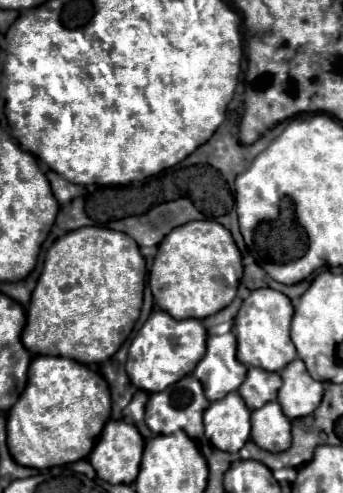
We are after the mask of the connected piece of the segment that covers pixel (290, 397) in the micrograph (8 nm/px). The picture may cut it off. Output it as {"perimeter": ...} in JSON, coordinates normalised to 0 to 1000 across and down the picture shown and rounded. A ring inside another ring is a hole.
{"perimeter":[[[860,726],[837,738],[819,755],[825,783],[813,791],[813,819],[831,832],[837,848],[883,848],[913,840],[913,832],[936,819],[942,807],[942,779],[913,771],[889,746],[878,726]]]}

